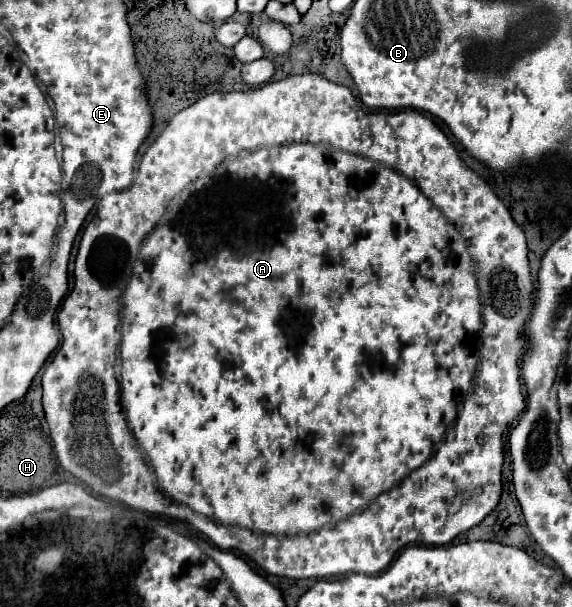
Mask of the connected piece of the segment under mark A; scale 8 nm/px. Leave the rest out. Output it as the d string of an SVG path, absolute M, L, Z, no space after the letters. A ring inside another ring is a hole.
M300 74L300 76L288 76L280 82L264 84L258 90L206 94L196 104L180 110L164 128L164 132L158 136L158 140L146 150L138 168L138 178L134 178L132 188L116 194L108 194L98 202L96 216L90 220L80 240L76 270L74 270L74 288L70 290L70 294L62 304L62 310L58 312L62 344L56 350L52 362L48 364L42 376L42 388L44 388L42 402L44 402L46 422L50 426L50 436L56 448L58 462L66 472L74 476L76 479L74 484L84 486L90 494L104 500L106 502L104 506L126 505L150 514L164 514L164 516L188 520L192 526L204 532L218 548L238 550L250 556L264 572L274 576L330 578L330 576L346 576L356 572L376 574L376 572L382 572L394 560L400 548L412 542L442 546L454 540L460 532L466 532L472 526L480 524L494 510L502 494L502 480L500 480L504 464L502 435L508 422L512 424L516 416L520 416L524 410L524 396L522 396L522 384L520 384L520 358L524 354L526 342L522 338L522 330L532 310L532 300L530 300L532 280L530 280L528 248L526 248L524 232L512 220L504 202L498 200L498 196L490 190L486 180L480 178L476 172L472 172L460 160L452 142L430 118L426 118L416 110L364 112L362 108L364 106L354 98L350 88L328 82L318 74ZM180 193L182 197L180 208L186 208L186 212L182 212L182 228L186 232L188 246L184 242L178 244L178 230L172 230L162 224L156 226L162 214L166 212L168 202L174 196L178 194L180 196ZM138 254L146 264L140 276L132 274L130 270L134 268ZM480 298L484 304L482 346L480 346ZM104 366L106 366L106 378L104 382L100 382L98 374L104 370ZM86 378L92 378L98 382L98 390L90 390L90 394L94 394L90 400L76 398L76 392L80 392L80 384Z

